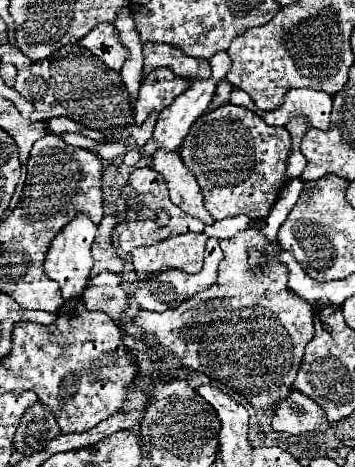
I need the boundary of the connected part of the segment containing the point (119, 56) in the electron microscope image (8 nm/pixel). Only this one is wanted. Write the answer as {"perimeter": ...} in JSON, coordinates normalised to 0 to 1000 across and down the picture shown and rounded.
{"perimeter":[[[315,49],[270,54],[242,79],[225,84],[225,96],[254,105],[282,131],[293,131],[321,152],[338,152],[338,143],[361,118],[361,109],[344,101]]]}

